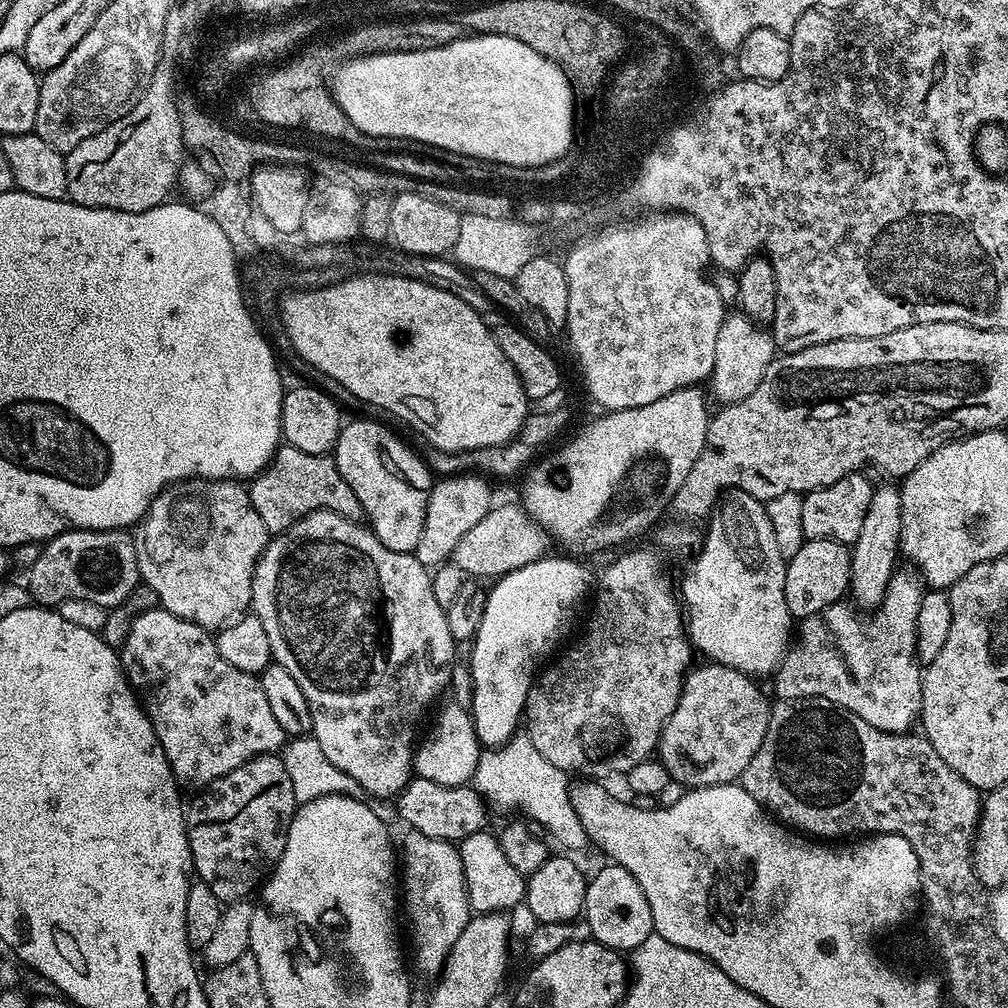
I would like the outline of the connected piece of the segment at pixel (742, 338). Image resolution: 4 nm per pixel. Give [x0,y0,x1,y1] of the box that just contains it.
[710,310,778,404]

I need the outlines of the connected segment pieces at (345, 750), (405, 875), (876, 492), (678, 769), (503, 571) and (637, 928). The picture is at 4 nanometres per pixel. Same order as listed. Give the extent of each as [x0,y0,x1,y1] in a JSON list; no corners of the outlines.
[[251,512,458,798],[402,831,470,978],[850,482,902,610],[658,662,770,789],[450,503,550,578],[582,862,653,954]]

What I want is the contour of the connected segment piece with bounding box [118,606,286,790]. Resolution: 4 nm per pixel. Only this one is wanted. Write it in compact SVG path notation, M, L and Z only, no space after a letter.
M158 606L134 618L130 634L118 655L128 684L144 705L144 713L154 726L154 734L158 734L158 742L162 742L162 750L177 784L189 784L196 788L192 790L200 790L230 774L230 770L238 770L238 766L247 760L276 754L283 749L286 737L270 710L270 702L266 702L262 686L254 679L253 673L230 666L230 662L218 654L209 629L186 618L178 618L178 614L170 614L170 610Z

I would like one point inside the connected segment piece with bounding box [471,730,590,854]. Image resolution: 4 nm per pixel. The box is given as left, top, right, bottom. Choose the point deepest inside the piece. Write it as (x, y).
(514, 775)

